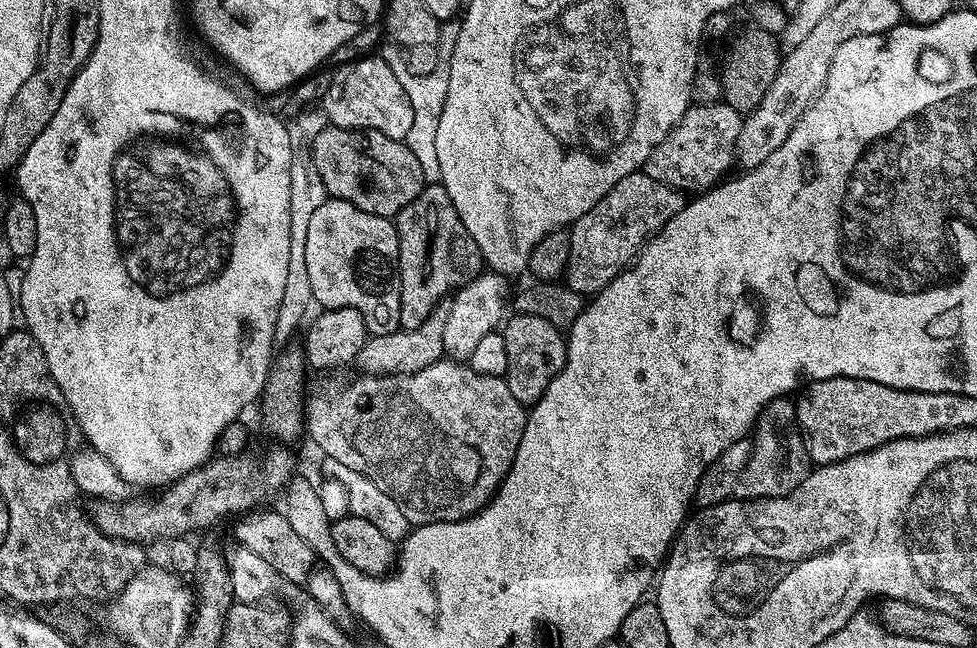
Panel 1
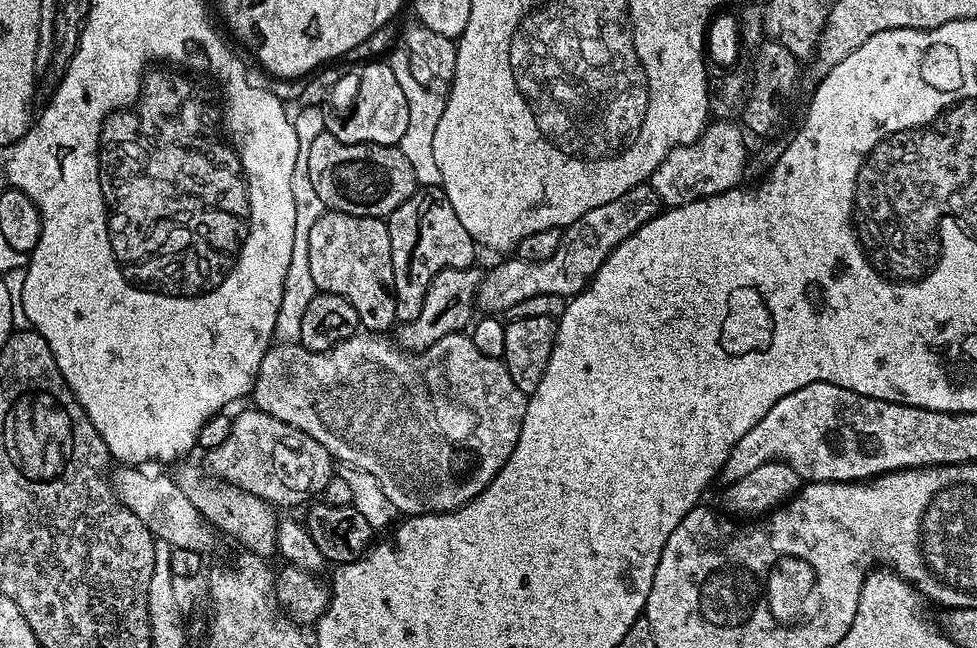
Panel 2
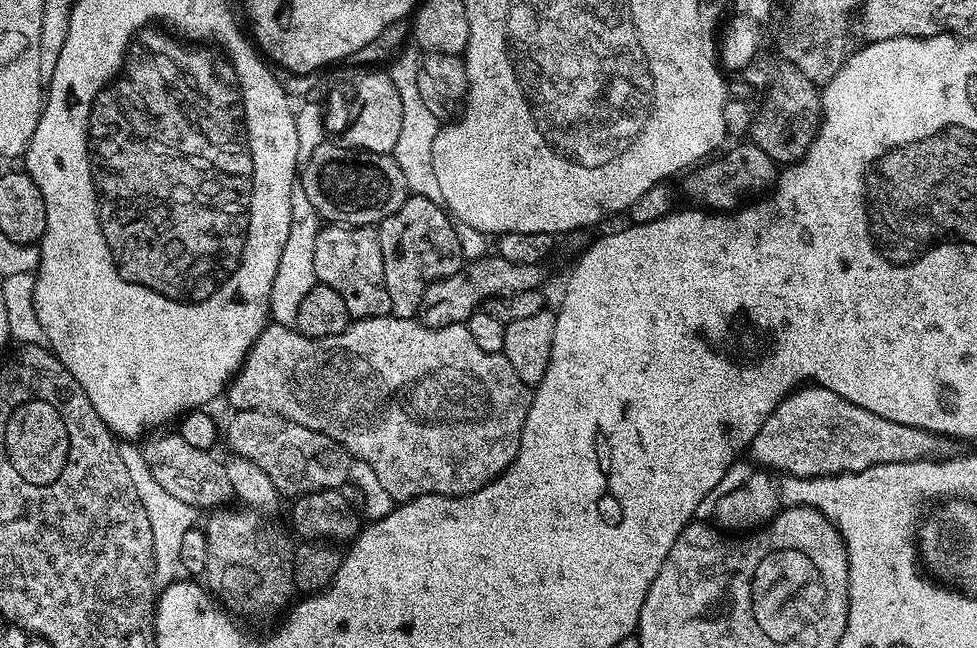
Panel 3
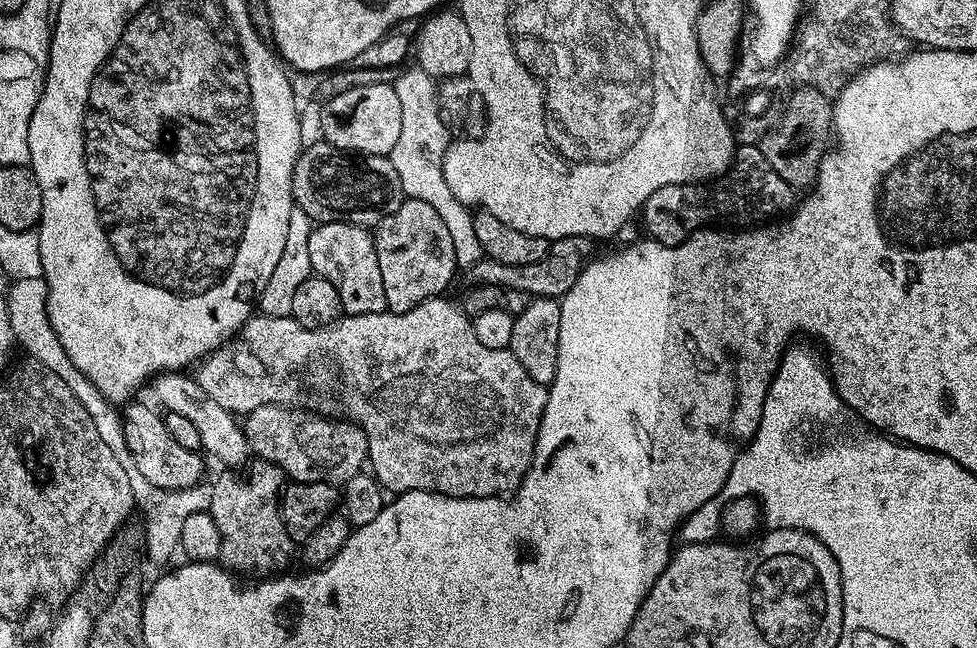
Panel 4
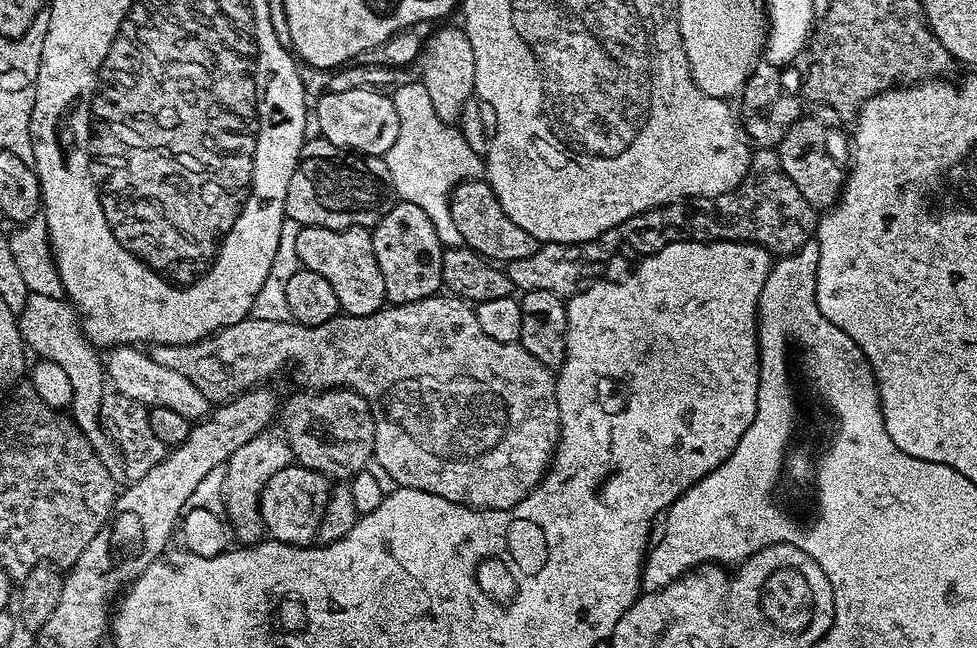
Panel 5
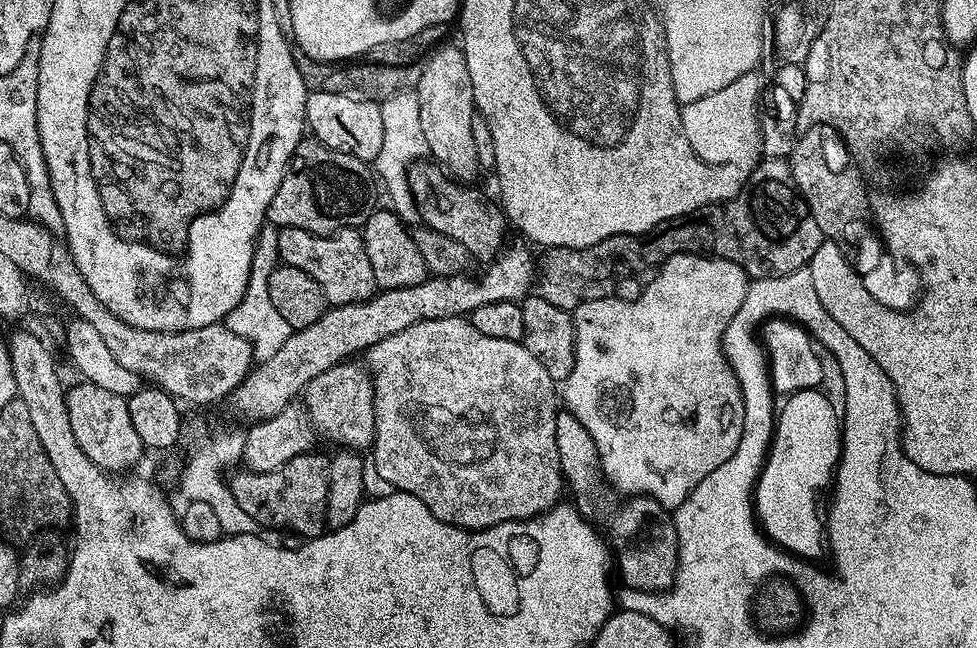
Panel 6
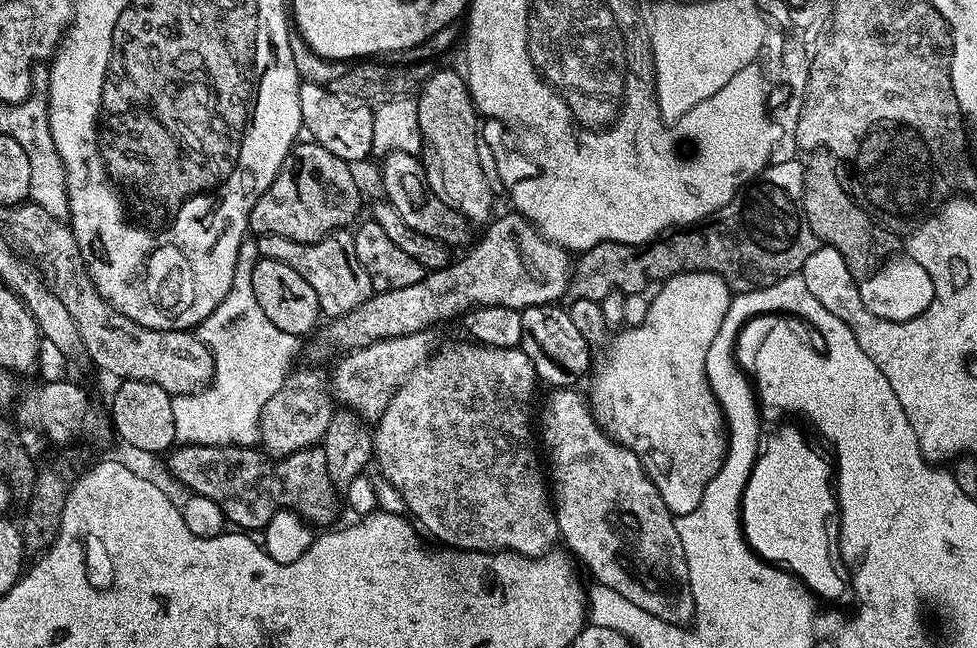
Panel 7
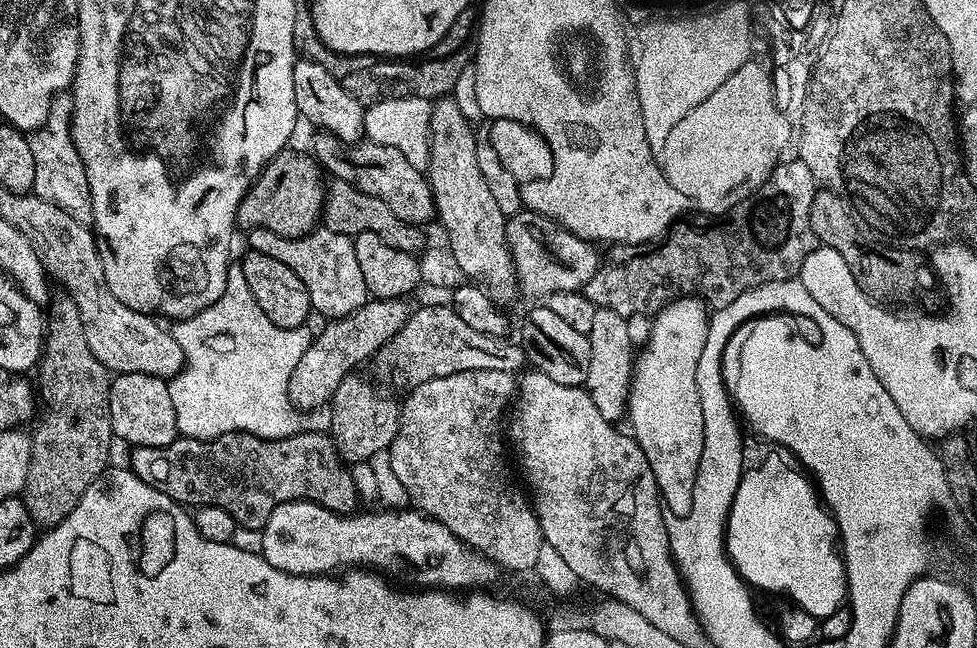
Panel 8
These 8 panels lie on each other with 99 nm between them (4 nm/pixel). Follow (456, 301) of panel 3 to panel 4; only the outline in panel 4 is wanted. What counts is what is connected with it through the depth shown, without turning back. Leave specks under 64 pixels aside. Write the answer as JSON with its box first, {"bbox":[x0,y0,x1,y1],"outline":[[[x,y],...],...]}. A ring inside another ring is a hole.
{"bbox":[471,236,593,298],"outline":[[[587,236],[558,238],[549,243],[546,258],[542,258],[539,262],[533,262],[531,266],[506,266],[506,262],[494,262],[485,258],[479,260],[471,268],[471,283],[476,286],[482,284],[510,286],[513,290],[522,290],[529,298],[541,296],[559,298],[568,293],[570,286],[574,286],[578,274],[582,274],[585,264],[593,259],[592,244],[593,241]]]}

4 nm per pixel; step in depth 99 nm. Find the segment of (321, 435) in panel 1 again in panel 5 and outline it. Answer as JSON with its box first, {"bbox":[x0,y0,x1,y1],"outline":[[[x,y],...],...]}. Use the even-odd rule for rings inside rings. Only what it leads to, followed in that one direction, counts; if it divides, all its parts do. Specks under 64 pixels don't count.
{"bbox":[150,294,560,508],"outline":[[[437,294],[435,296],[427,296],[413,304],[393,304],[385,306],[380,311],[370,314],[369,316],[349,316],[347,314],[337,315],[335,320],[328,320],[325,324],[320,324],[317,328],[308,328],[304,324],[297,324],[289,322],[288,320],[258,320],[249,318],[247,320],[239,320],[237,324],[231,324],[229,328],[222,328],[219,332],[215,332],[213,336],[207,336],[205,340],[199,340],[193,344],[157,344],[151,349],[150,355],[154,358],[154,362],[160,363],[162,366],[170,366],[170,370],[178,370],[178,374],[184,374],[186,378],[198,386],[198,390],[202,390],[210,398],[216,396],[224,396],[220,398],[231,398],[239,396],[242,392],[248,392],[251,388],[263,385],[268,382],[271,376],[276,376],[283,370],[287,364],[293,364],[296,367],[297,385],[303,386],[308,390],[331,390],[333,388],[351,388],[352,391],[359,394],[370,406],[372,417],[376,425],[374,426],[374,450],[372,455],[376,456],[378,462],[381,463],[382,470],[386,470],[386,474],[390,474],[390,478],[394,478],[396,485],[402,488],[413,488],[414,490],[422,490],[430,494],[438,494],[438,498],[446,498],[455,504],[467,504],[470,508],[513,508],[518,502],[522,502],[522,498],[526,498],[539,485],[540,481],[544,479],[545,472],[548,471],[548,466],[552,462],[552,454],[556,450],[556,442],[560,439],[560,411],[558,410],[558,402],[556,401],[556,376],[553,369],[542,366],[542,362],[538,362],[538,358],[534,358],[534,354],[530,354],[520,344],[507,344],[506,342],[494,342],[494,338],[486,338],[486,334],[482,331],[482,326],[478,326],[478,318],[474,311],[473,305],[469,304],[467,300],[462,300],[458,296],[451,294]]]}

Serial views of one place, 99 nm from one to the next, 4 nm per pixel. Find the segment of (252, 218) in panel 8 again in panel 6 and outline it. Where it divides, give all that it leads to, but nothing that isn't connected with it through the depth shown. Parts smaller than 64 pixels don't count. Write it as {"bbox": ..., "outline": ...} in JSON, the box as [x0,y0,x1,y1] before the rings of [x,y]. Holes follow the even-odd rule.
{"bbox":[267,138,374,234],"outline":[[[315,138],[301,139],[288,159],[288,167],[284,169],[278,190],[274,190],[274,198],[270,198],[267,223],[276,224],[272,226],[277,229],[297,228],[317,234],[331,234],[342,228],[359,229],[374,211],[371,179],[365,161],[327,148]]]}

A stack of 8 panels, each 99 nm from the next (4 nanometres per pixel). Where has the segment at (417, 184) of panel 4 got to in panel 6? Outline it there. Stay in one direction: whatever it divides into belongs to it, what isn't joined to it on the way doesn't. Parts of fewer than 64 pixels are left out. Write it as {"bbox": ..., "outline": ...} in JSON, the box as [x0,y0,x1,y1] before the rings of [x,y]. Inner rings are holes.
{"bbox":[374,91,428,222],"outline":[[[415,91],[399,92],[386,98],[380,104],[380,109],[382,110],[382,150],[378,150],[376,155],[374,172],[377,177],[380,175],[384,179],[386,187],[392,188],[388,192],[389,198],[392,199],[391,211],[395,212],[401,220],[408,222],[411,221],[411,216],[415,212],[417,215],[418,212],[412,189],[409,187],[408,167],[420,155],[423,157],[428,150],[426,138],[422,134],[422,118],[418,118],[418,98]]]}

